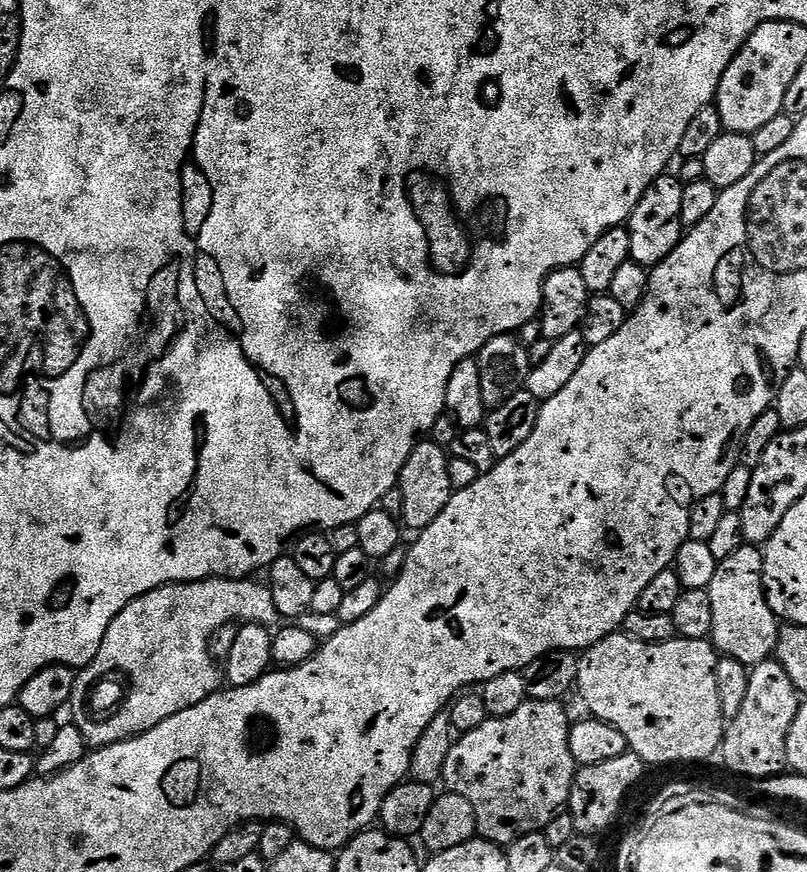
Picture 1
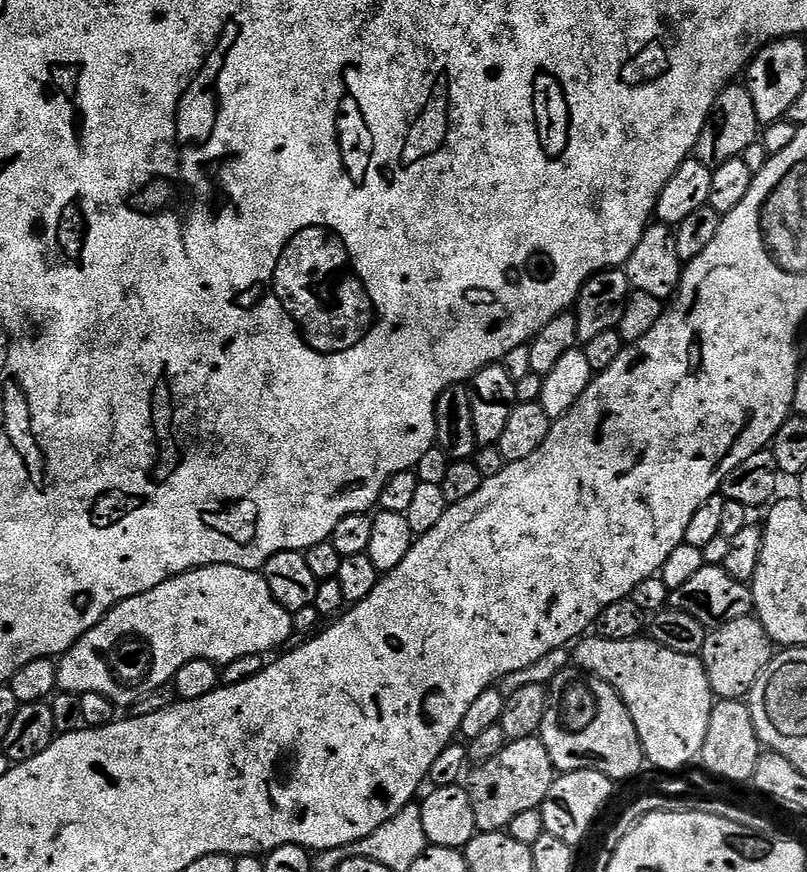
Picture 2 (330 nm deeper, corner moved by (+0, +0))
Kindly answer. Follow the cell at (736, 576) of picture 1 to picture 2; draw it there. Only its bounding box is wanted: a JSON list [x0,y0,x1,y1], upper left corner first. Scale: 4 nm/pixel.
[702,615,773,700]

